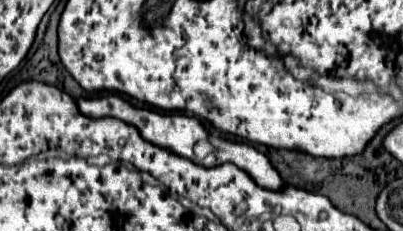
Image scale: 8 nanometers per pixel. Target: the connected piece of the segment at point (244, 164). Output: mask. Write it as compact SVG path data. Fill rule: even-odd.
M222 141L218 145L218 151L212 151L202 159L202 167L214 167L220 163L234 163L242 171L246 171L256 185L270 189L270 191L282 191L286 187L280 173L270 165L268 157L260 151L256 151L248 143L238 141Z

